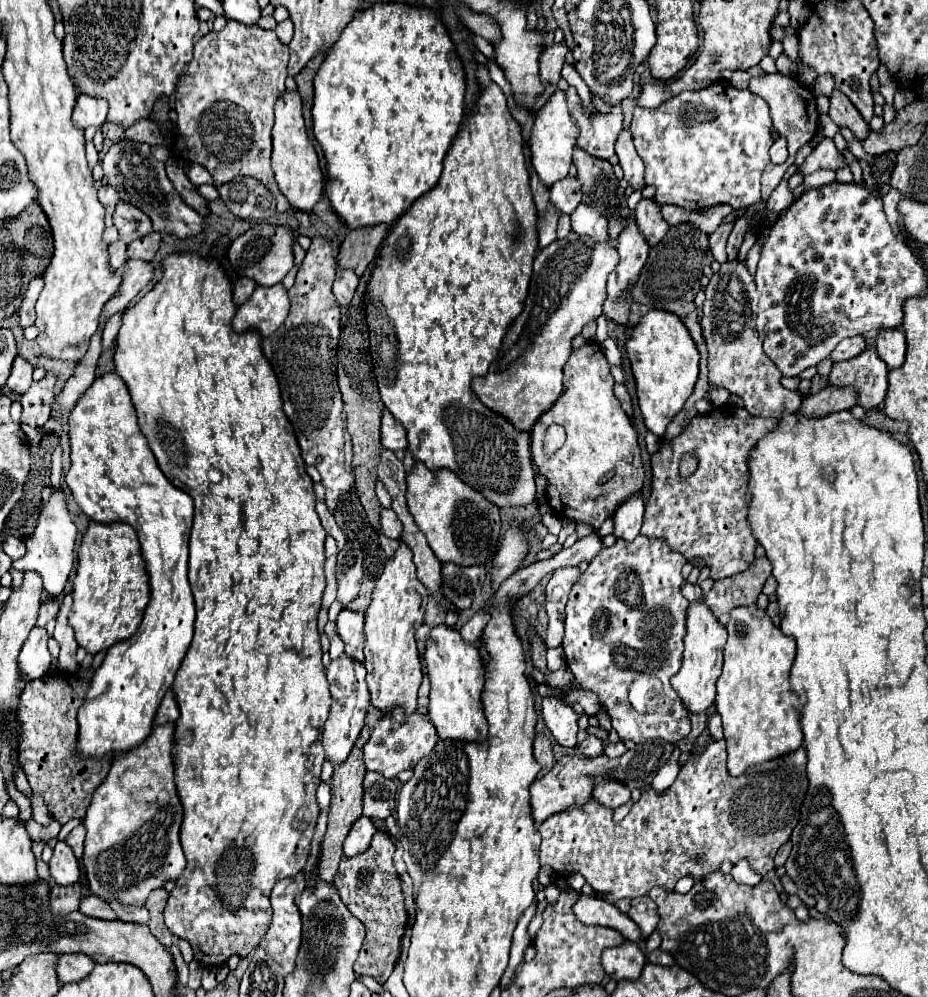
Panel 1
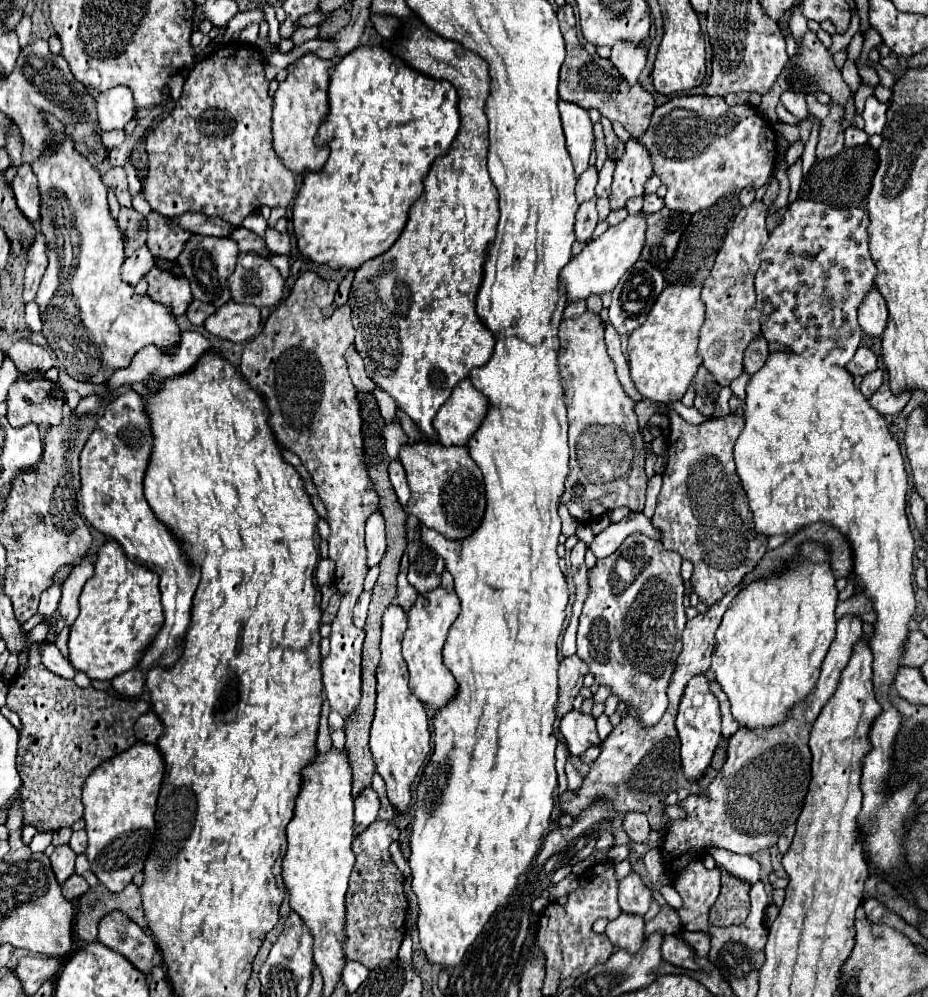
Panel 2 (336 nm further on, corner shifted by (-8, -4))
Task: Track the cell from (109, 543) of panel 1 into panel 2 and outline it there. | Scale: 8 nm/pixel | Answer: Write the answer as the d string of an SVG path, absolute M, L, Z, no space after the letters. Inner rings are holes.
M106 541L98 549L94 575L86 581L80 595L80 615L70 627L68 659L76 671L104 681L136 667L146 645L164 623L158 583L158 573L130 561L116 541Z

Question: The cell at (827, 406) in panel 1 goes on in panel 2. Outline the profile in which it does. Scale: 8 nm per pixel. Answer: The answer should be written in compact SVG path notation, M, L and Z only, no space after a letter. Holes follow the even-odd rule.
M884 369L882 387L880 387L876 393L872 393L872 397L868 399L868 403L870 403L878 413L882 413L882 415L898 415L898 413L904 409L904 405L908 403L908 399L910 399L910 395L894 395L894 393L890 391L889 375Z

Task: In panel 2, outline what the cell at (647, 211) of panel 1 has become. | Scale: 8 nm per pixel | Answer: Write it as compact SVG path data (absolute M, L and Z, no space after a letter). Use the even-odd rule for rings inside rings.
M628 139L624 155L616 161L616 173L610 193L610 207L620 209L630 197L644 197L644 185L654 175L650 155L638 139Z

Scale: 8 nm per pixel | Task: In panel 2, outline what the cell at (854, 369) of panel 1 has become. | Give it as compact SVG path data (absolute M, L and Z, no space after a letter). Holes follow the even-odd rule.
M876 369L872 373L868 373L864 379L862 379L862 385L860 385L860 391L870 397L880 385L882 385L882 379L884 379L884 371L882 369Z

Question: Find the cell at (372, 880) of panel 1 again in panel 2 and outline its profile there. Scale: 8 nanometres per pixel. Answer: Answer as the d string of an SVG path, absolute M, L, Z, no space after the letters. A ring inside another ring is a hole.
M374 821L366 833L358 835L352 843L352 851L356 855L356 863L350 875L350 887L346 893L346 959L348 961L358 961L362 965L366 965L368 969L376 969L382 961L390 959L398 959L398 949L402 945L402 939L406 935L406 913L408 913L408 901L404 895L404 875L400 873L400 869L396 867L396 863L390 857L390 843L396 841L400 835L398 827L394 823L386 823L386 821Z

